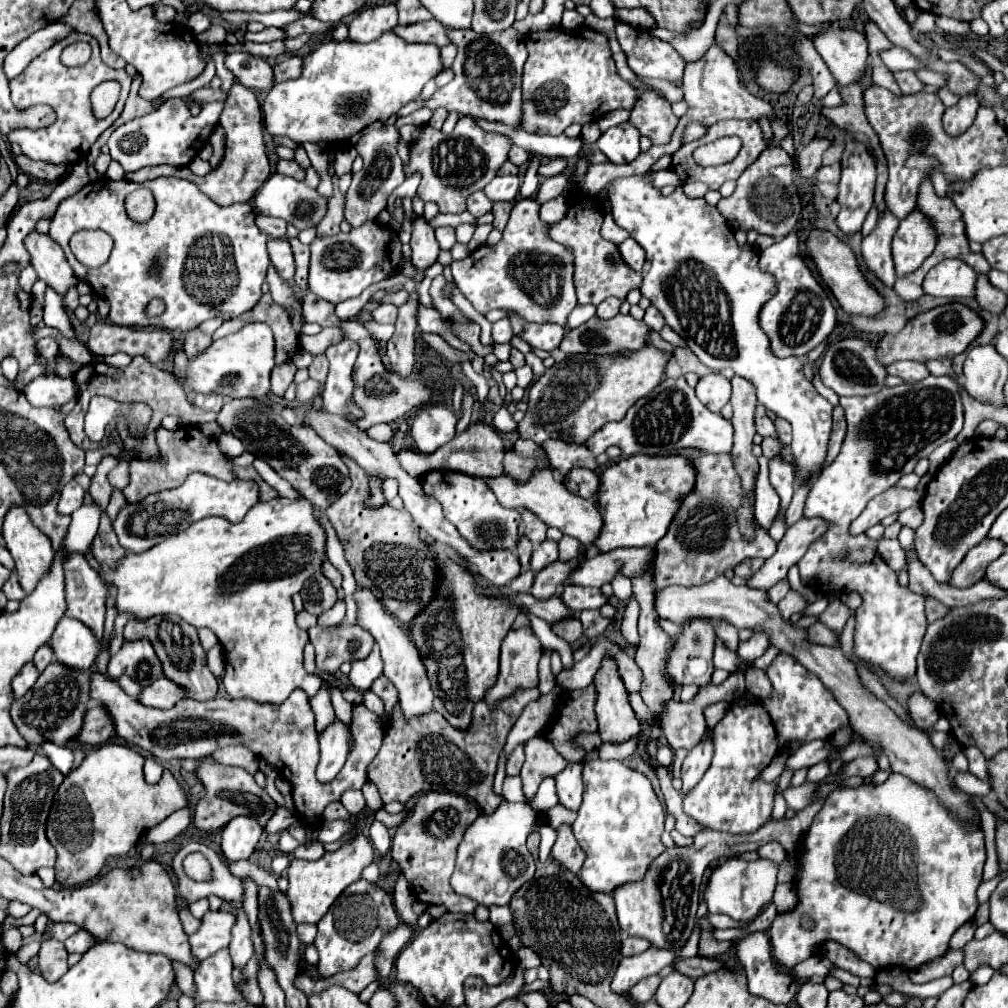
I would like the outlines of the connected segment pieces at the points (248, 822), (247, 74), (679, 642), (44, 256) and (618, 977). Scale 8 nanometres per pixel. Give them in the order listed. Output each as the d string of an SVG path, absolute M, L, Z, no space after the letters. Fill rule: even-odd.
M239 817L233 819L221 833L221 851L225 859L229 861L239 861L239 859L249 859L249 855L255 851L255 845L261 837L263 829L255 819Z
M233 51L225 57L225 67L233 73L235 81L255 91L269 91L273 87L271 67L265 59L245 51Z
M689 619L683 633L673 639L667 671L679 685L707 685L713 675L715 629L711 619Z
M39 231L27 235L27 251L39 279L43 279L49 287L55 287L61 295L65 295L71 285L79 283L63 255L63 249L49 235Z
M649 947L639 955L623 957L611 981L611 989L619 995L625 995L641 979L659 973L665 965L673 961L673 957L675 957L675 951L659 949L659 947Z

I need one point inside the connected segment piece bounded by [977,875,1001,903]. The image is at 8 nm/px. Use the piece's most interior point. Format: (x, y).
(986, 888)

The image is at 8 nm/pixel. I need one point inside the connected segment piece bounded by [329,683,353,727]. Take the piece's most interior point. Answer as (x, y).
(343, 709)

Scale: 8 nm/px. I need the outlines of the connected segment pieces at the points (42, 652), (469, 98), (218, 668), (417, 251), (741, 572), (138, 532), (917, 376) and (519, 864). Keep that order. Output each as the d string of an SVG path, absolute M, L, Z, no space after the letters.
M45 645L45 647L41 647L41 649L35 653L33 663L35 663L37 671L41 673L41 671L43 671L43 667L47 667L47 665L51 663L51 659L53 659L53 655L51 655L51 647L49 647L49 645Z
M511 27L509 31L499 31L491 35L477 35L473 29L449 29L447 37L457 45L457 57L453 61L455 77L449 85L437 89L429 99L417 99L405 105L399 113L409 115L417 109L447 109L463 115L477 115L489 121L503 121L507 125L519 127L521 115L521 71L527 59L521 35Z
M215 645L207 651L207 665L215 677L221 677L225 671L225 651L221 645Z
M417 217L413 221L413 237L411 237L411 249L413 249L413 267L415 271L415 283L423 281L423 271L431 267L437 261L439 255L439 243L435 239L435 231L429 227L429 223L423 217Z
M755 557L755 559L743 559L739 565L735 565L735 575L739 575L739 577L743 577L743 579L749 579L755 571L759 571L759 567L763 565L763 561L765 559L759 559L759 557Z
M191 473L185 483L177 489L159 491L149 497L145 497L139 503L127 503L113 521L113 529L119 537L121 547L125 547L129 553L145 551L153 545L157 545L161 539L173 533L179 533L187 529L193 521L199 521L203 517L223 517L231 523L239 523L245 513L259 501L259 487L253 481L221 481L205 473Z
M897 361L887 367L887 373L901 377L905 383L915 383L929 377L929 369L925 367L925 363L917 361Z
M503 801L495 813L481 813L459 843L457 865L451 875L453 891L487 907L509 905L513 893L535 873L535 861L525 847L525 839L533 831L535 821L537 813L527 803Z

